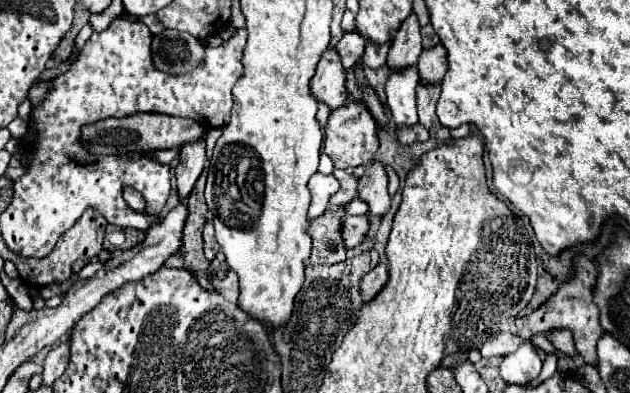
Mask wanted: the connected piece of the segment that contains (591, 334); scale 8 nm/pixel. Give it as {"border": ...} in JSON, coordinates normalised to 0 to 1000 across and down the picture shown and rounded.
{"border":[[[917,654],[914,659],[914,705],[911,715],[902,715],[895,720],[886,746],[879,756],[873,756],[857,786],[851,786],[848,796],[841,802],[832,802],[819,817],[819,832],[822,832],[822,858],[838,868],[844,863],[844,852],[851,847],[863,847],[863,842],[873,842],[873,837],[905,837],[908,852],[911,852],[911,878],[914,878],[914,893],[927,908],[927,919],[933,929],[949,929],[946,919],[946,873],[949,863],[962,847],[952,827],[952,791],[949,791],[949,776],[940,766],[940,746],[943,746],[943,725],[949,715],[949,690],[943,679],[943,669],[930,654]]]}

